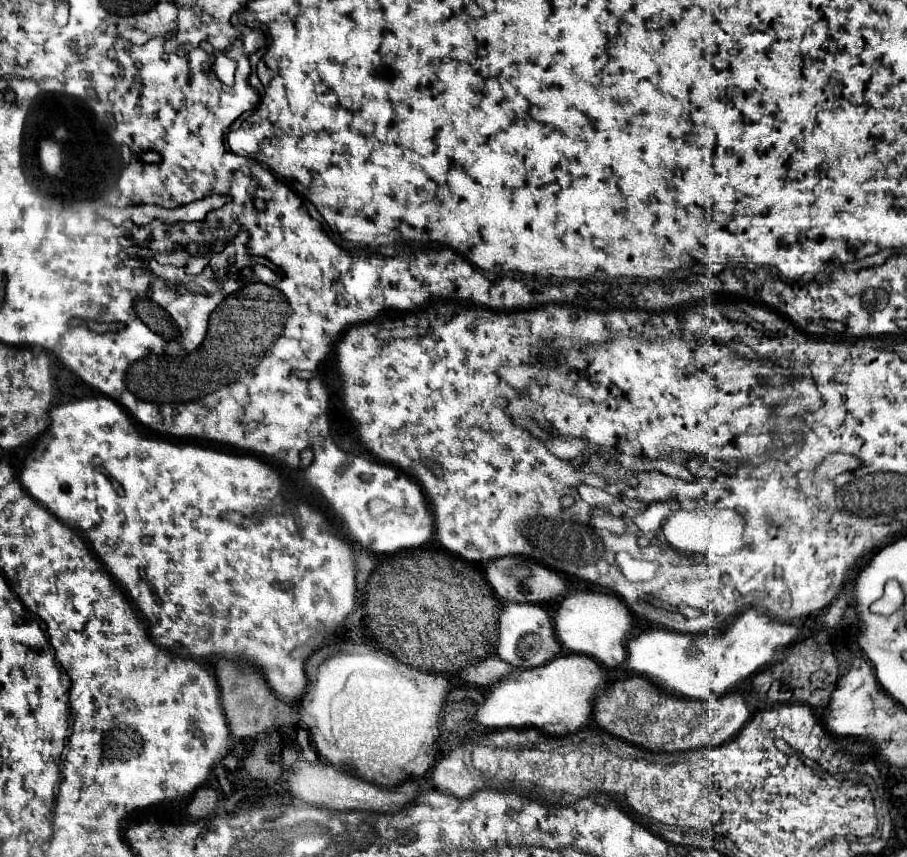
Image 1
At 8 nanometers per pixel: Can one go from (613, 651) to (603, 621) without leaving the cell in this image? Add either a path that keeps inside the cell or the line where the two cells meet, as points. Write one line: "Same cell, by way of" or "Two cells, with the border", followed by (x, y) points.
Same cell, by way of (603, 639)

